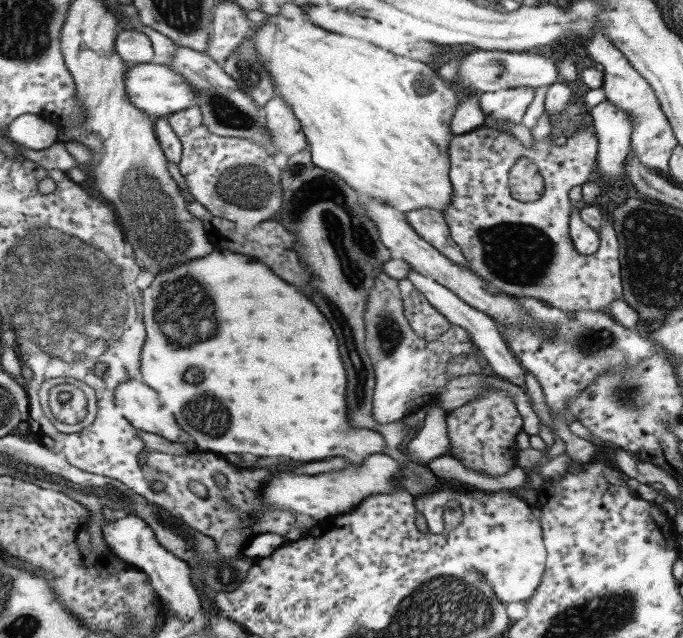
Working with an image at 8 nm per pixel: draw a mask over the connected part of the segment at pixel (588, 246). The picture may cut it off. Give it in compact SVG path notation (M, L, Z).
M572 201L572 212L569 221L569 235L573 240L575 249L584 256L588 256L598 250L600 237L586 222L582 221L580 210L586 206L584 202Z

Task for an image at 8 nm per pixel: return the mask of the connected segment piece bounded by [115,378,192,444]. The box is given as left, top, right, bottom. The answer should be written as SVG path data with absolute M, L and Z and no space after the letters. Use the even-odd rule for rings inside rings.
M130 378L120 383L115 388L115 405L136 430L158 434L181 444L192 442L178 427L172 411L163 404L157 392L143 381Z

